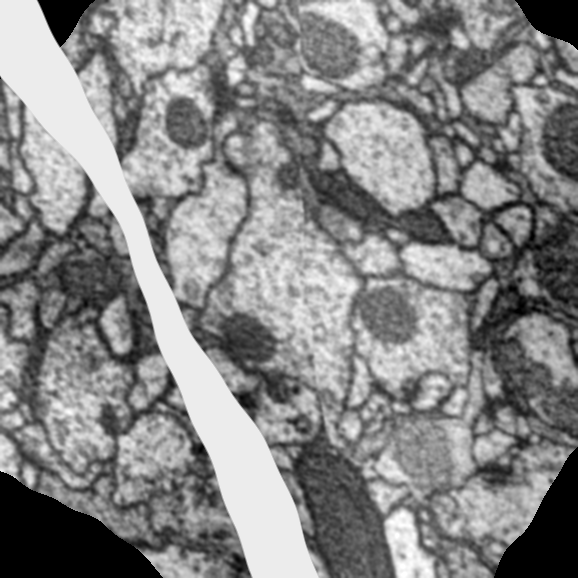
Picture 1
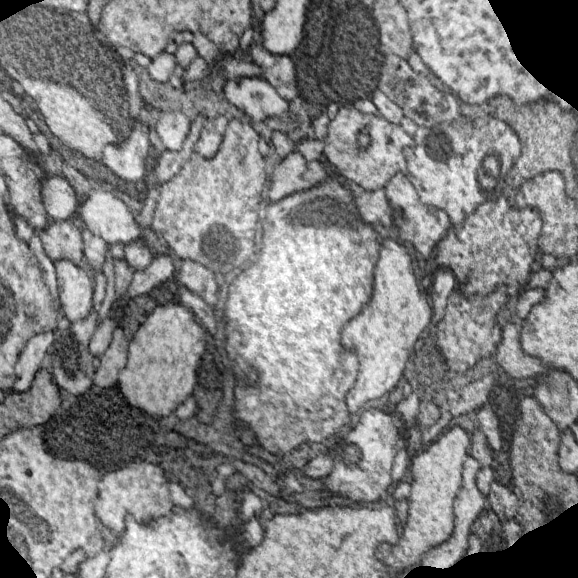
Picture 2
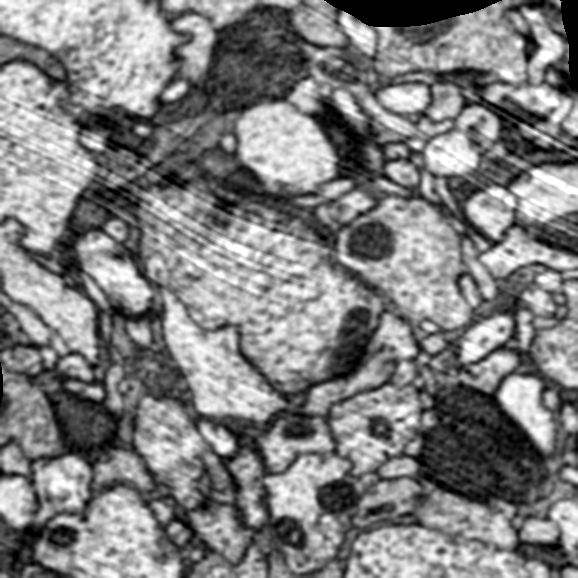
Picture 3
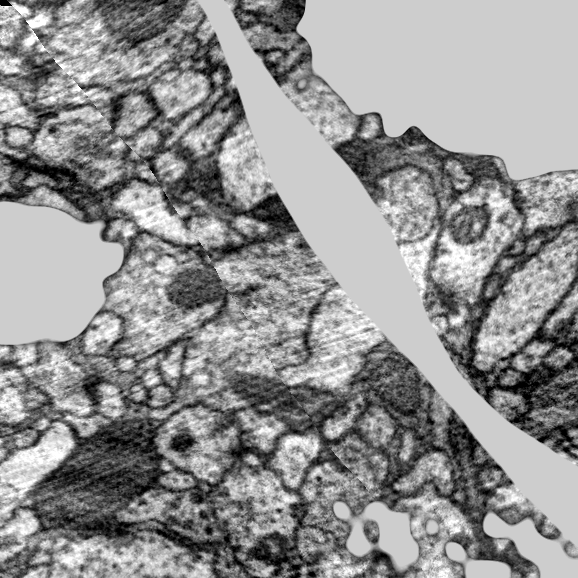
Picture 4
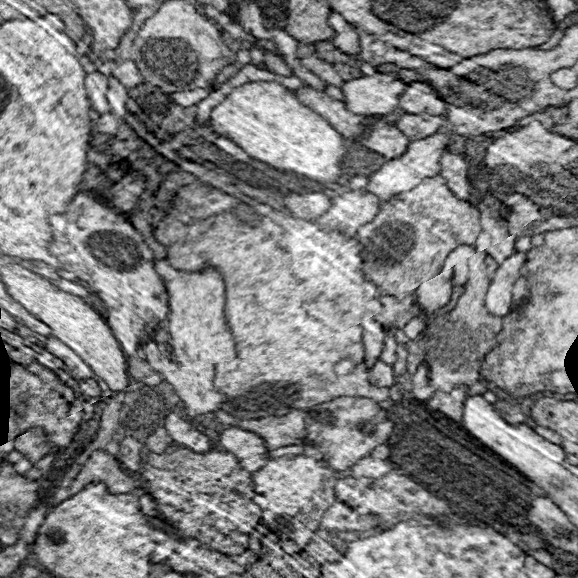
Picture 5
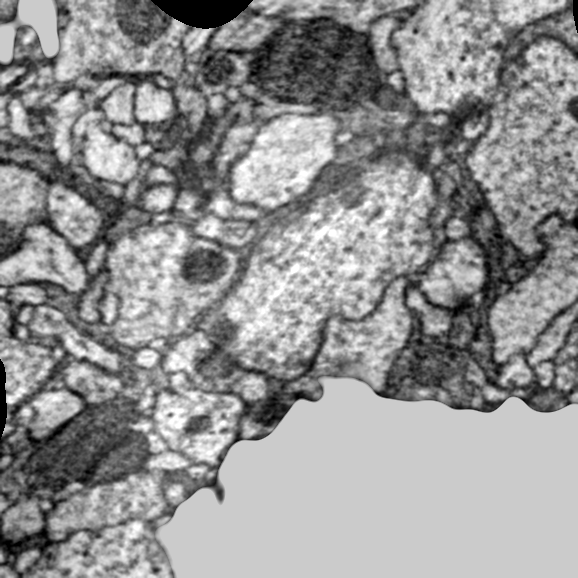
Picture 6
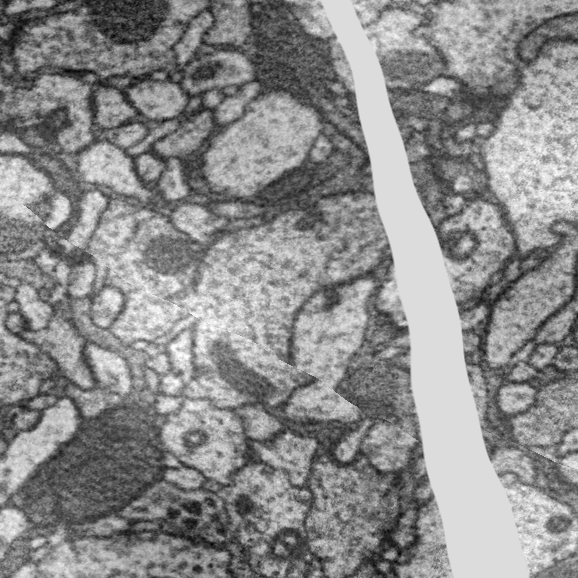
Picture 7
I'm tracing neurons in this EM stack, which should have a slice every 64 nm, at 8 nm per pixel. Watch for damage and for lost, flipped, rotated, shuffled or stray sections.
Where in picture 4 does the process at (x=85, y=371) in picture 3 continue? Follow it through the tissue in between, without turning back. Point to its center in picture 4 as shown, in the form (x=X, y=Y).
(x=510, y=378)

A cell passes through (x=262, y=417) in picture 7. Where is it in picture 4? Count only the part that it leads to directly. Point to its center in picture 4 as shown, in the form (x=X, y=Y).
(x=259, y=432)

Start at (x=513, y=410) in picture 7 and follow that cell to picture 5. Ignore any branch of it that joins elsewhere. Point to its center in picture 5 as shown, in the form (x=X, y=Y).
(x=62, y=427)

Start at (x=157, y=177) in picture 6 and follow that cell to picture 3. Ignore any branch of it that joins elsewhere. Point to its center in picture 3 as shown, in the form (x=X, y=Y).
(x=400, y=151)

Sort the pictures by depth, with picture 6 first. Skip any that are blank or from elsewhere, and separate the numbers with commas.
6, 3, 2, 7, 4, 5, 1

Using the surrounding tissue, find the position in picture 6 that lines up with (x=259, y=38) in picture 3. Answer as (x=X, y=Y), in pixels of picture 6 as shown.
(x=320, y=45)

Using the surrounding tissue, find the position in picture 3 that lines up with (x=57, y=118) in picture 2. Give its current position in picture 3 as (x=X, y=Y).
(x=553, y=177)

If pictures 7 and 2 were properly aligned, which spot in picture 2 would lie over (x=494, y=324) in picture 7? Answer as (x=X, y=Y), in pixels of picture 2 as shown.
(x=432, y=453)

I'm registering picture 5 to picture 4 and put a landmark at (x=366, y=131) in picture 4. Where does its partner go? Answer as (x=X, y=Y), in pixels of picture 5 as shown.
(x=238, y=149)

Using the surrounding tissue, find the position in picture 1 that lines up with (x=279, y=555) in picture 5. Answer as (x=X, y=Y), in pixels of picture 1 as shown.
(x=104, y=500)

